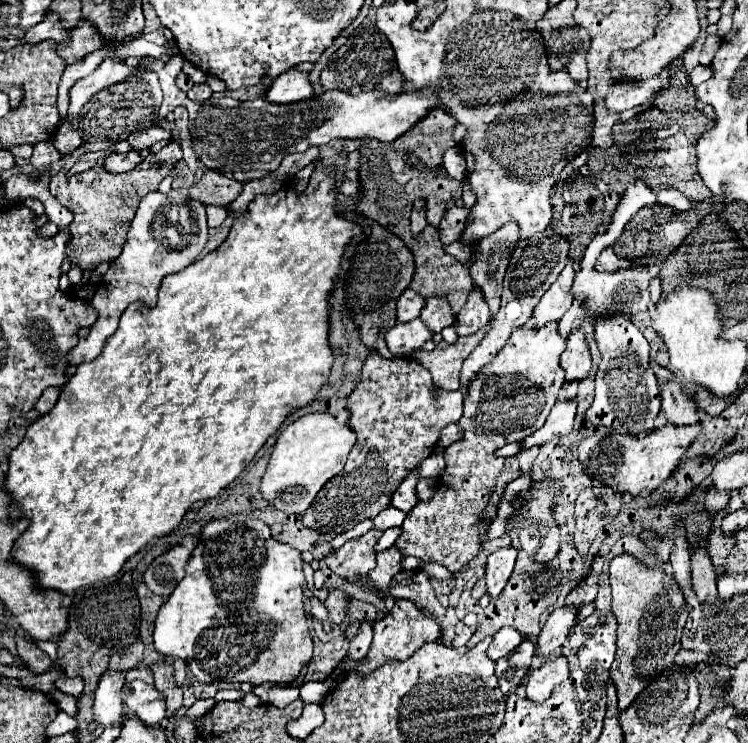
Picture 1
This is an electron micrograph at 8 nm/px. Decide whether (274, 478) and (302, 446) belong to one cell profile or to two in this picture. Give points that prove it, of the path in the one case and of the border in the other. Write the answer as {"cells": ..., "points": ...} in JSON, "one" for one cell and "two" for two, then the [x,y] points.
{"cells":"one","points":[[292,476]]}

